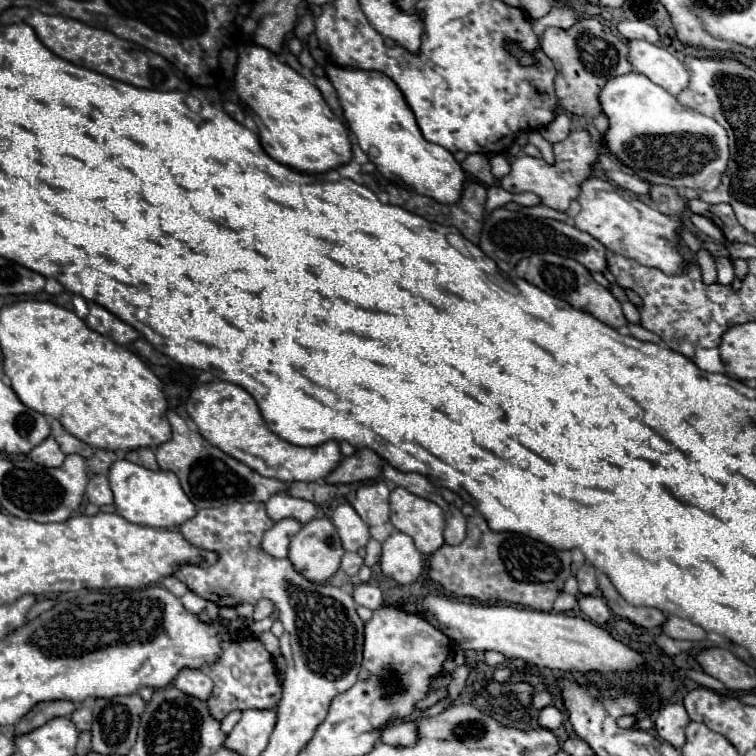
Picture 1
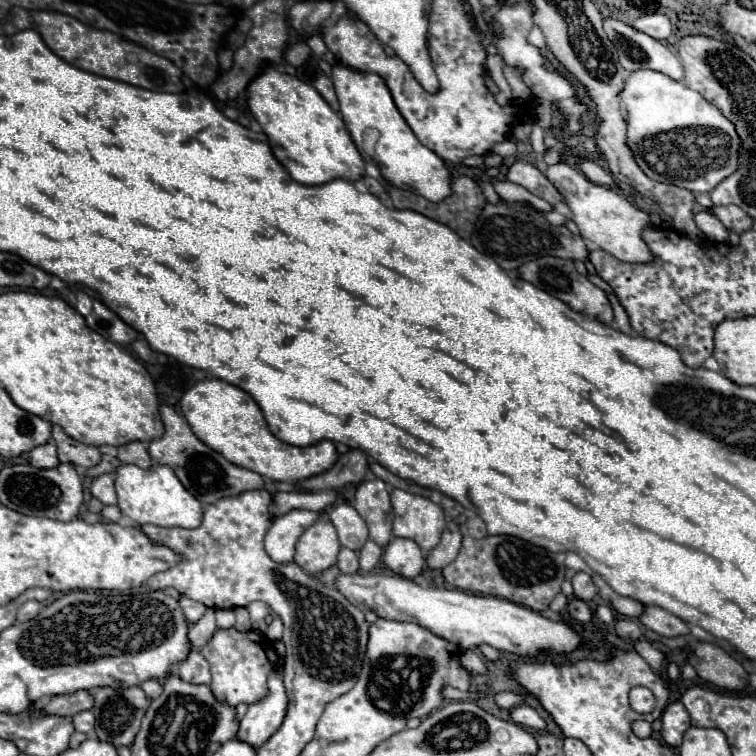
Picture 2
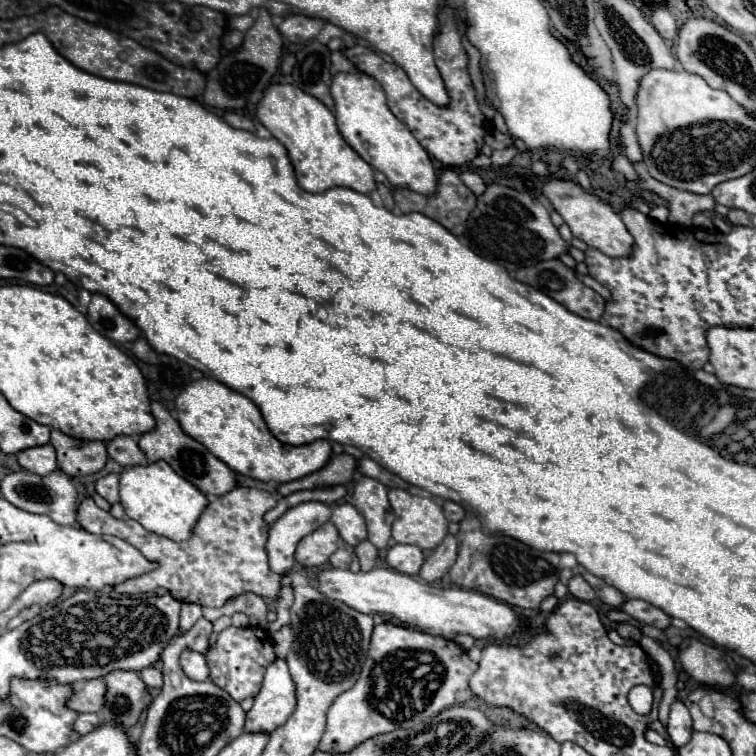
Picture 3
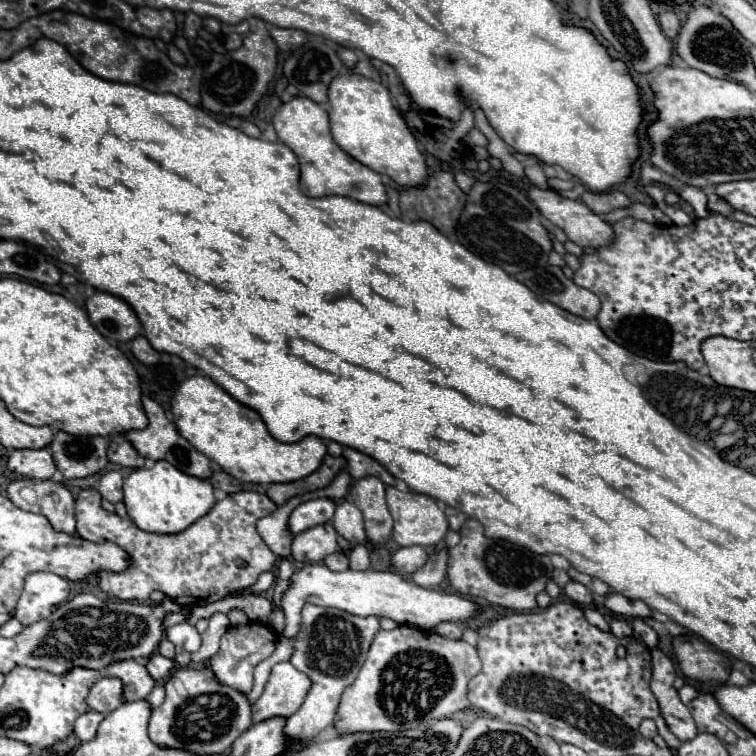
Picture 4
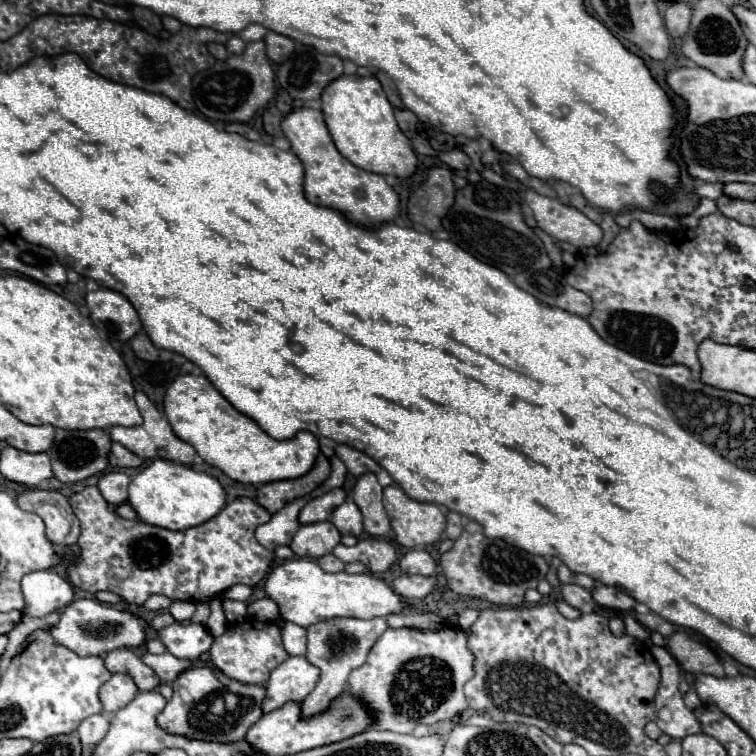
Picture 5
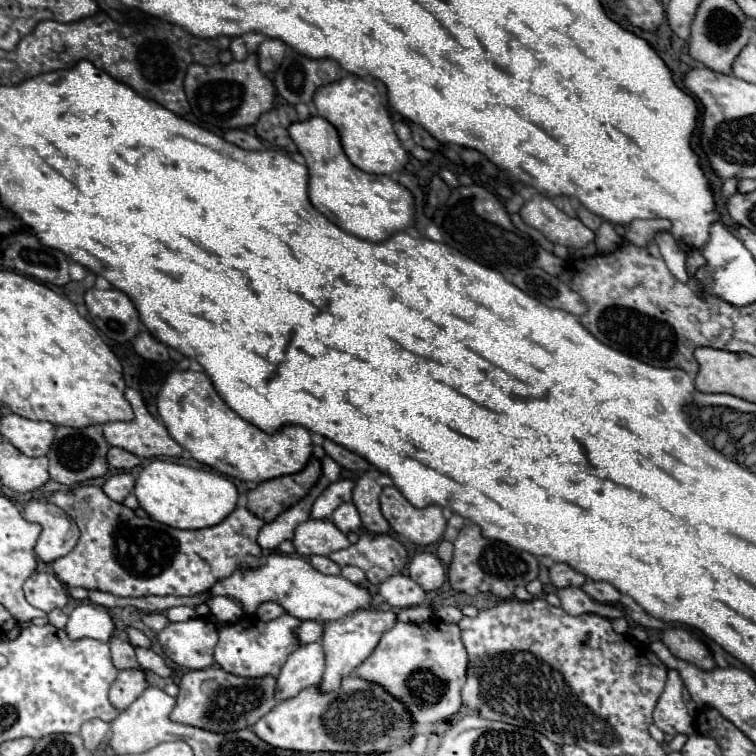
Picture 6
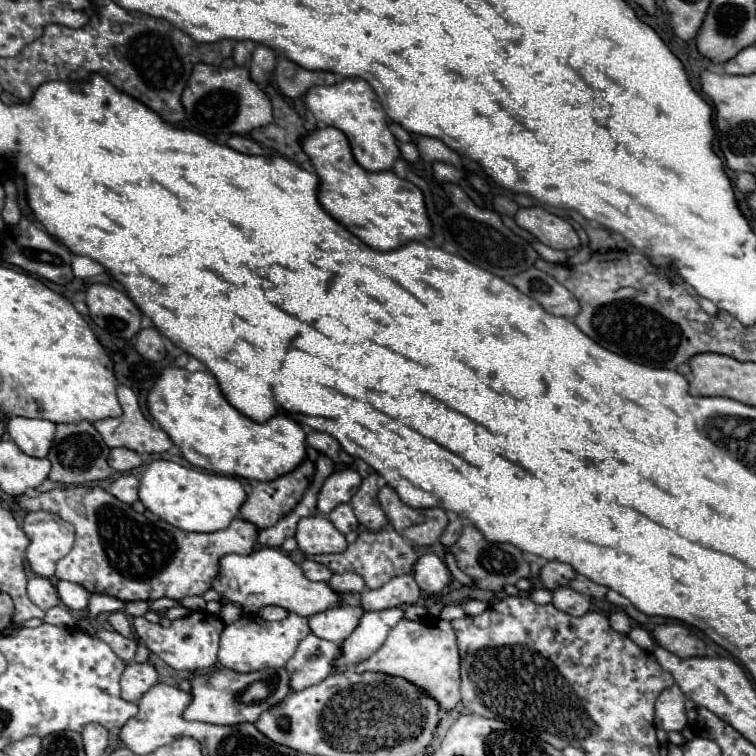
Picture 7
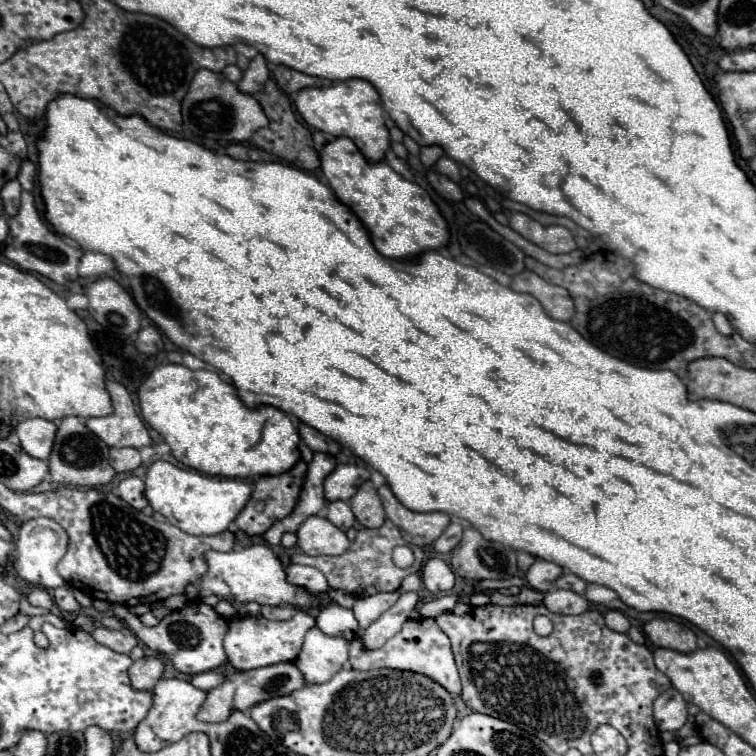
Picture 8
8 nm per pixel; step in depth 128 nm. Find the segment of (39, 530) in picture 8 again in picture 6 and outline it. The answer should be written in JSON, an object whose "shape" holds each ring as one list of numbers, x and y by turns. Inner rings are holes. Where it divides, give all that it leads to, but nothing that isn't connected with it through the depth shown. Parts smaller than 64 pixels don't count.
{"shape":[[46,500,28,502,24,506,24,518,42,526,34,552,44,564,52,564,56,558,68,554,80,538,80,532,76,532,68,514]]}

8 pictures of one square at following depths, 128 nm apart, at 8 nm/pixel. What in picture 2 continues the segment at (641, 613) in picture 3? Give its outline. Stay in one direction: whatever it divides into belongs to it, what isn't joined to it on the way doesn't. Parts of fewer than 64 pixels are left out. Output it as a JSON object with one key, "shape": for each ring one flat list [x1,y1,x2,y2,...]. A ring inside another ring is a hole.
{"shape":[[644,606,644,612,638,618,646,628,654,630,660,636,680,636,688,634,688,626,674,614,658,608,658,606]]}

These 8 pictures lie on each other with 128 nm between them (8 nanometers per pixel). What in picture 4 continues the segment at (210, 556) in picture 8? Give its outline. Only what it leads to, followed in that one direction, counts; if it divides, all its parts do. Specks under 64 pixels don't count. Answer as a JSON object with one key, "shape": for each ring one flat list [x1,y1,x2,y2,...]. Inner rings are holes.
{"shape":[[304,564,300,570,296,570,290,578,288,590,282,594,282,610,286,616,286,628,280,636,296,636,300,628,300,612,304,604,316,604,316,606,328,606,338,608,354,616,386,616,394,622,410,628,420,630,432,630,440,622,466,622,468,618,476,616,480,610,478,604,456,596,456,594,440,594,436,590,420,588,414,582,404,580,402,576,394,572,378,572,378,570,344,570,344,572,332,572,324,564]]}

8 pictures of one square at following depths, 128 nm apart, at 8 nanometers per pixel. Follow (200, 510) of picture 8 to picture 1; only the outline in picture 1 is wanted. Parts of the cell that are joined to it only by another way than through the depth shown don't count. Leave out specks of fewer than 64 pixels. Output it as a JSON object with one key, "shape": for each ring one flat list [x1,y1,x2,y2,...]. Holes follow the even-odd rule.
{"shape":[[118,460,112,464,108,478,110,478,110,488,114,492,114,506,118,514,128,522,152,528,174,528,196,516,196,506,184,494,174,472,148,470,128,460]]}

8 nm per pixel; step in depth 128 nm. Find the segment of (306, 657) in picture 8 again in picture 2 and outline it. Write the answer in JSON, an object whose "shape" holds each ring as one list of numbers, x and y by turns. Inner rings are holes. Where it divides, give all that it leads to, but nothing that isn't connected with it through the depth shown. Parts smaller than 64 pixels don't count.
{"shape":[[280,668,272,670,268,676,268,694,250,704,246,716,240,722,238,740,252,744,254,748,260,748,282,724,288,708,288,696,282,682,284,674]]}

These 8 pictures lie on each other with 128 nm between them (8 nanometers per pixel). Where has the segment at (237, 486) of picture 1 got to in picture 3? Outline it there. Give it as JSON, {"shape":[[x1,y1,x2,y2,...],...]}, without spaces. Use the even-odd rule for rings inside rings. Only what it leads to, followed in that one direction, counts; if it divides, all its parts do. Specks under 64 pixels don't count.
{"shape":[[152,402,150,408,152,408,152,416,156,420,156,428,152,432,142,434,140,440,138,440,138,446,146,454,148,462,166,460,180,476,184,476,188,482,192,482,194,486,198,486,204,494,222,496,222,494,230,492,236,486,234,474,228,470,228,466,222,460,218,460,216,456,212,456,200,442,196,442,194,438,186,436,182,432,180,424,170,416,170,412,160,402]]}

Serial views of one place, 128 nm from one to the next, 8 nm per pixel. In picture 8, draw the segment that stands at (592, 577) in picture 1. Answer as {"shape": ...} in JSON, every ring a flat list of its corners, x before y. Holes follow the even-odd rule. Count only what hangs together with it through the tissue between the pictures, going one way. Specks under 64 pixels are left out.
{"shape":[[550,590,544,594,542,606,556,614,582,614,588,610,588,600,572,590]]}

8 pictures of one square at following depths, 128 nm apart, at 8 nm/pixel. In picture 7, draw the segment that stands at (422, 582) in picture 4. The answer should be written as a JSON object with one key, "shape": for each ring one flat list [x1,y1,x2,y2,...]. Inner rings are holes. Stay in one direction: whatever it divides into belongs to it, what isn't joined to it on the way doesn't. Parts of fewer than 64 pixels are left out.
{"shape":[[404,574,392,578,382,588,364,590,360,596,360,606,364,612,380,612,394,606,414,604,420,598,420,588,412,574]]}

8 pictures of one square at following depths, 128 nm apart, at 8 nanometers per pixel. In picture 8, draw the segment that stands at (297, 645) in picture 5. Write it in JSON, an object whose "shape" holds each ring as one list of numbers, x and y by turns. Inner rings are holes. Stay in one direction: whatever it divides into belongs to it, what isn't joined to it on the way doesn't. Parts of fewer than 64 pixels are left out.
{"shape":[[334,602,320,608,316,626,328,636,342,636,346,640,352,640,358,634,358,624,352,610,340,608]]}

